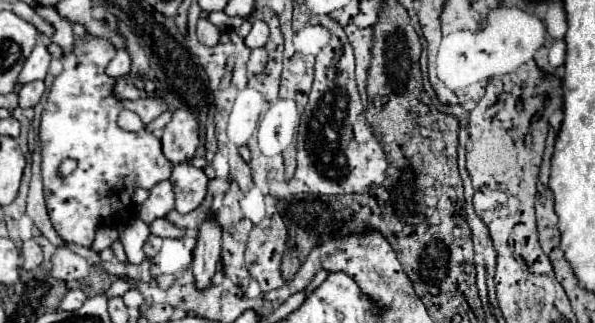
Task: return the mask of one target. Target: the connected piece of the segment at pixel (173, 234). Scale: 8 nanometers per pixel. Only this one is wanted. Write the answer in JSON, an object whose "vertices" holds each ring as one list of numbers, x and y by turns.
{"vertices":[[163,218,153,220,153,222,149,224,149,232,151,232,151,234,157,234,157,236,161,236,161,238,179,238,179,236,185,234,183,230,179,230,177,226,169,224,169,222,163,220]]}

